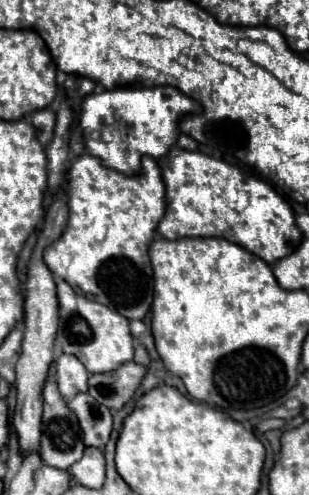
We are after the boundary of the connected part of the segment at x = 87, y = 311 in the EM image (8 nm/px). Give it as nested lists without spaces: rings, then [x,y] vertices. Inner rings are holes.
[[[57,279],[59,301],[59,329],[57,339],[63,353],[75,355],[89,373],[107,373],[133,359],[133,335],[129,321],[117,311],[77,293],[63,279]]]

